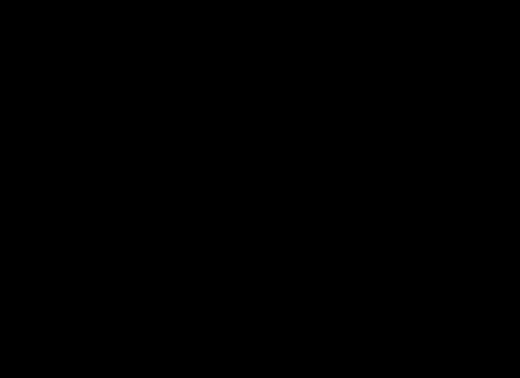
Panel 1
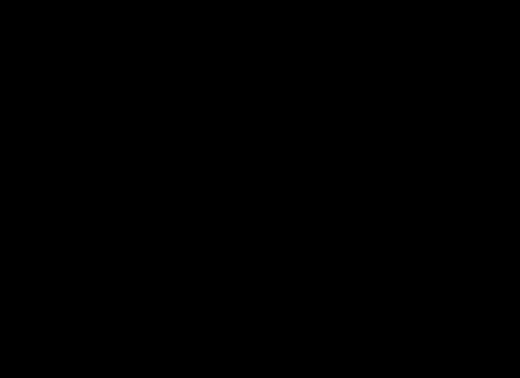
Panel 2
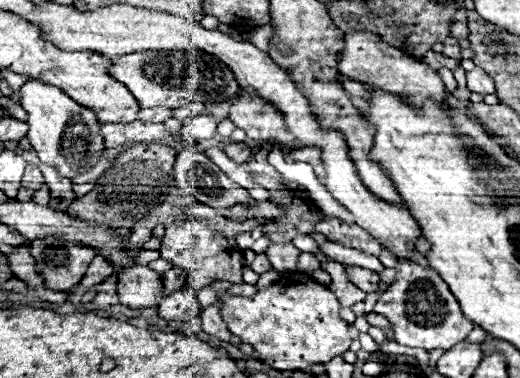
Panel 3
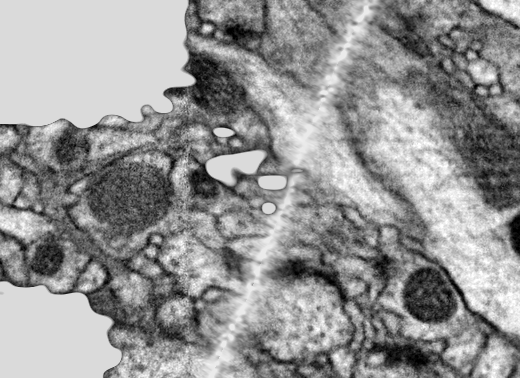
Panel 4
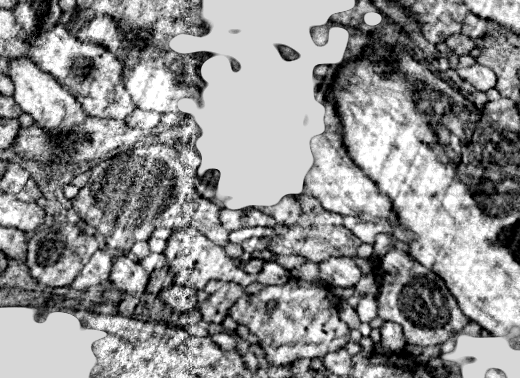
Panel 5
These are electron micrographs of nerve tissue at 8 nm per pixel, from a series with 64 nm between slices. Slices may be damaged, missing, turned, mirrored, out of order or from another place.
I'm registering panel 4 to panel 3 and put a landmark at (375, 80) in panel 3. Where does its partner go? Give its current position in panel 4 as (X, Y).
(378, 72)

